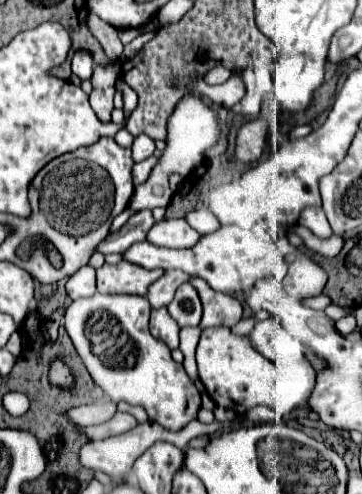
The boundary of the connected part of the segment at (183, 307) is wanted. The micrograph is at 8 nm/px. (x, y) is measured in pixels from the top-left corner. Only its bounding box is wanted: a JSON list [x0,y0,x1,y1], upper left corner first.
[167,283,201,327]

